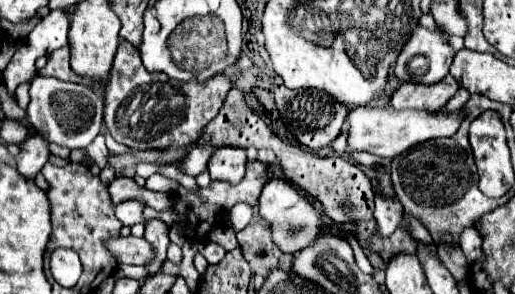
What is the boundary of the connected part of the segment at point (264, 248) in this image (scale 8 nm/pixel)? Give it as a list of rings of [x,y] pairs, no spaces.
[[[262,220],[256,224],[250,222],[244,230],[238,232],[238,244],[254,274],[262,278],[268,278],[272,270],[282,270],[286,274],[292,274],[294,254],[282,252],[272,242],[272,228],[266,222]]]

